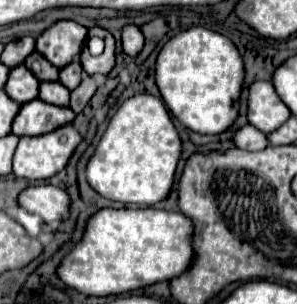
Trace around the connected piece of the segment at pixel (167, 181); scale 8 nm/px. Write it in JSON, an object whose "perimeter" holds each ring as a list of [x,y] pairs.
{"perimeter":[[[153,95],[127,99],[111,119],[87,167],[89,185],[111,201],[151,207],[169,197],[175,181],[183,143],[165,103]]]}

